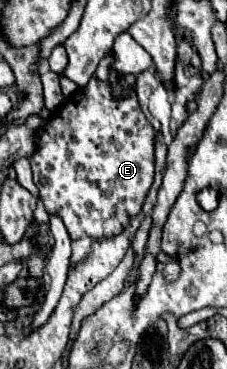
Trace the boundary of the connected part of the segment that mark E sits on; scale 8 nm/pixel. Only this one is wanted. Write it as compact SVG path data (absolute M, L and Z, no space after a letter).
M90 78L86 88L76 90L62 108L50 116L38 136L30 162L34 184L40 190L40 200L48 212L54 212L64 220L70 238L92 236L102 240L122 232L128 216L136 216L142 208L146 192L154 180L154 128L142 114L136 92L116 98L106 82Z

